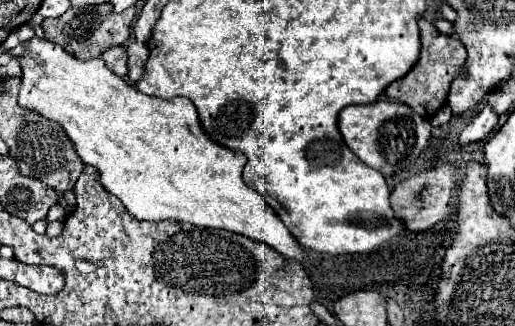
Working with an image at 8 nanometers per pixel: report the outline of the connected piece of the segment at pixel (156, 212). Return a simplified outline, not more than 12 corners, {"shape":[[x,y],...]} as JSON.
{"shape":[[30,39],[18,103],[144,221],[306,247],[188,97]]}

